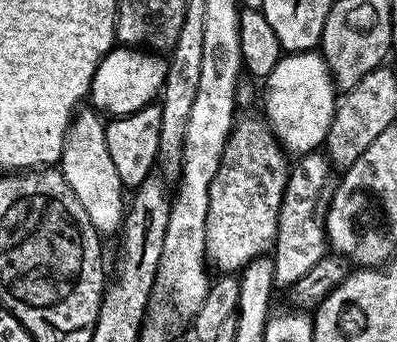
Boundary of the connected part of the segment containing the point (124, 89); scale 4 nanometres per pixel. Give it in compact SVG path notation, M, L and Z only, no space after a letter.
M116 45L97 65L97 73L93 73L90 106L107 117L137 113L137 109L160 98L166 72L167 59L162 54Z

